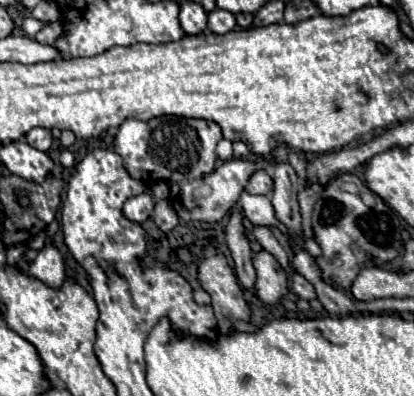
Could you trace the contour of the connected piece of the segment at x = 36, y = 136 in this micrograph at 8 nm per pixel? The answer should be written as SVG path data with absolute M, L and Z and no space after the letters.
M34 128L26 134L26 140L28 144L32 144L34 148L42 150L42 152L48 152L48 148L52 146L52 132L46 130L46 128Z

